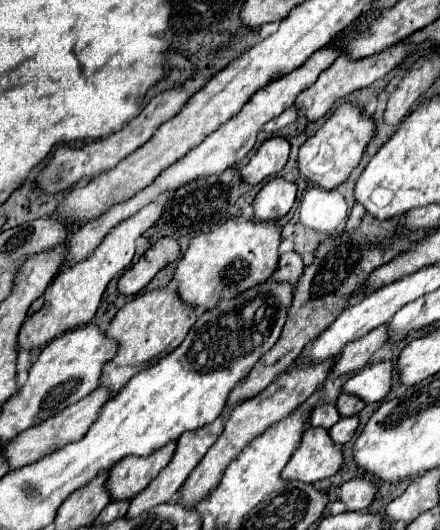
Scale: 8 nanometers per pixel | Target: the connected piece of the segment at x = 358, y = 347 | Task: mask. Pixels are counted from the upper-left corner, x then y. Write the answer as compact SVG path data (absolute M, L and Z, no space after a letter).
M379 326L371 330L371 334L363 336L363 340L355 340L355 344L347 344L343 350L343 356L339 356L331 368L331 374L345 376L359 372L367 362L369 356L387 344L387 330L385 326Z

